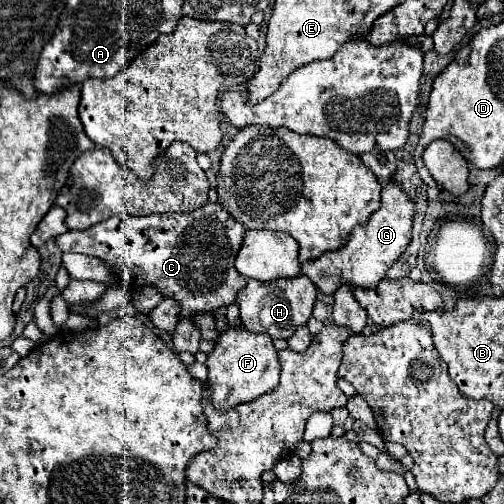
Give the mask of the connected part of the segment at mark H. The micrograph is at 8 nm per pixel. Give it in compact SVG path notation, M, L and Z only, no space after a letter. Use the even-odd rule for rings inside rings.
M292 277L292 279L276 279L270 283L248 281L248 285L238 293L238 307L242 325L250 333L266 333L274 339L290 339L298 325L306 325L312 315L316 301L316 287L306 277Z

